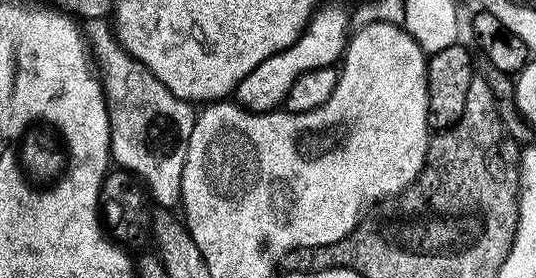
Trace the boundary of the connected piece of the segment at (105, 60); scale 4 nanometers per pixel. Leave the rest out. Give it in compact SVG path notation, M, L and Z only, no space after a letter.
M91 22L86 25L85 35L89 48L97 60L97 75L103 82L103 97L107 99L107 113L111 123L111 158L122 171L138 176L143 181L150 199L159 203L163 210L175 210L180 207L181 176L185 174L185 158L189 146L189 134L193 126L197 108L190 100L183 100L173 90L166 88L160 80L139 60L134 60L116 41L114 31L106 28L106 23Z

